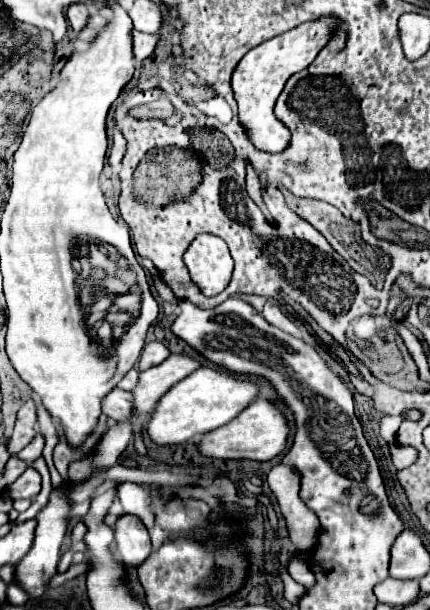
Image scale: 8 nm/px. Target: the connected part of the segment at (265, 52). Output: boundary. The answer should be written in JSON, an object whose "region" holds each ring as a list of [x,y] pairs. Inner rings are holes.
{"region":[[[335,16],[317,18],[313,22],[305,22],[293,30],[255,46],[253,50],[249,50],[245,58],[241,58],[241,62],[233,72],[233,92],[239,104],[239,122],[245,128],[255,148],[263,152],[278,153],[289,145],[290,130],[273,114],[275,100],[283,90],[285,82],[289,80],[289,76],[305,70],[317,58],[317,54],[327,46],[327,40],[335,36],[335,30],[339,26],[341,26],[341,20]]]}

